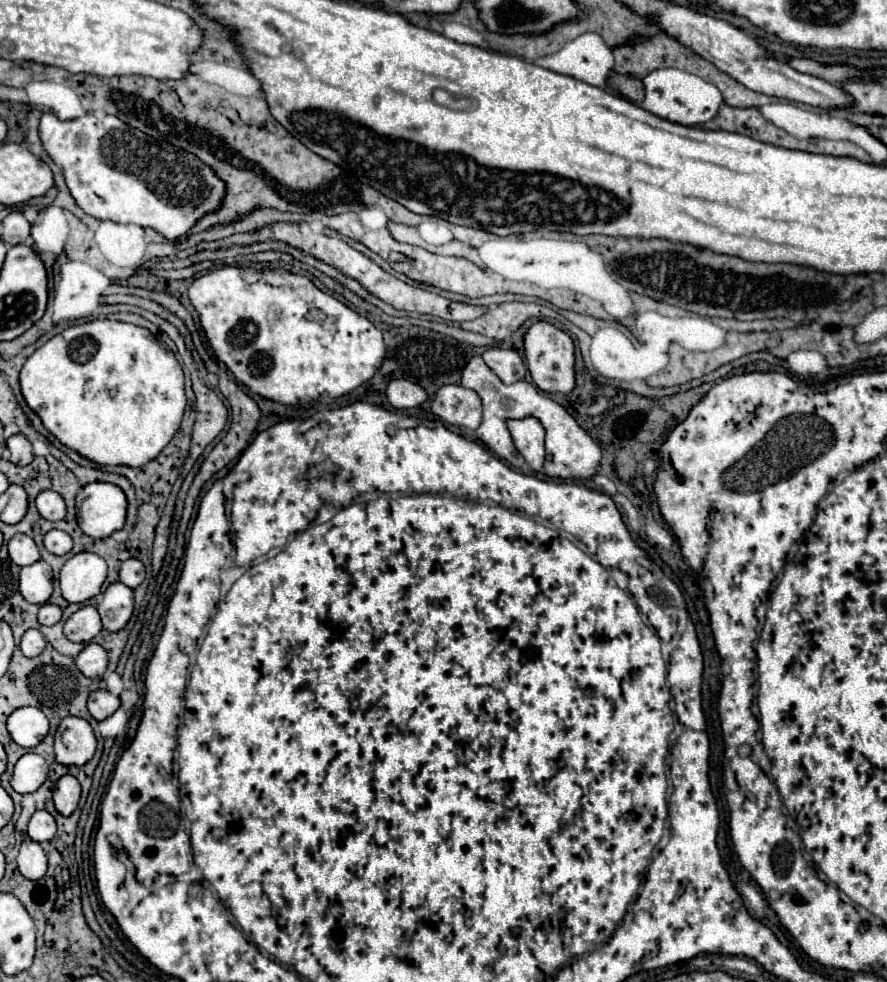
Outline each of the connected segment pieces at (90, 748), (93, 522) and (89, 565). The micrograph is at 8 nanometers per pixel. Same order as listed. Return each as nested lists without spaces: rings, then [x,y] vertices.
[[[66,717],[54,735],[54,751],[58,763],[82,767],[96,751],[96,737],[86,719]]]
[[[88,483],[76,497],[78,525],[96,539],[108,537],[124,527],[126,495],[114,483]]]
[[[76,553],[72,555],[62,571],[60,571],[60,589],[62,589],[62,597],[70,603],[84,603],[92,597],[96,597],[100,591],[102,591],[102,583],[106,581],[106,561],[96,555],[96,553]]]

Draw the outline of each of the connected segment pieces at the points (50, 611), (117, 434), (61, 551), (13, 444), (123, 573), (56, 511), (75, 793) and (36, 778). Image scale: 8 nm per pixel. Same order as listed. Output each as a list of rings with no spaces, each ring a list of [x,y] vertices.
[[[46,603],[40,607],[40,613],[38,613],[38,621],[42,625],[56,625],[62,617],[62,609],[58,605],[52,605],[52,603]]]
[[[110,319],[74,325],[48,339],[24,363],[20,385],[26,403],[40,415],[44,427],[60,443],[100,465],[146,465],[170,443],[186,409],[184,371],[174,353],[148,329]]]
[[[52,529],[44,535],[44,547],[54,555],[66,555],[72,549],[72,537],[66,531]]]
[[[12,435],[8,439],[8,449],[12,453],[10,461],[16,465],[30,465],[34,455],[32,455],[32,445],[24,435]]]
[[[126,559],[120,567],[120,581],[130,589],[136,589],[144,581],[146,569],[140,559]]]
[[[44,491],[36,497],[36,507],[38,513],[48,519],[48,521],[60,521],[66,515],[66,505],[64,499],[56,491]]]
[[[74,775],[60,777],[60,781],[56,783],[56,789],[54,789],[56,809],[64,817],[68,817],[78,807],[78,801],[80,801],[80,783],[78,783],[78,779]]]
[[[26,753],[18,759],[10,785],[18,793],[34,793],[48,777],[48,763],[36,753]]]

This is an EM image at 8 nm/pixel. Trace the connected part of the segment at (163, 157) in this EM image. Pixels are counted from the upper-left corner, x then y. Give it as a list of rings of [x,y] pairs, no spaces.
[[[48,111],[40,119],[40,139],[52,161],[62,167],[66,185],[76,203],[96,219],[150,227],[162,233],[168,241],[174,241],[186,235],[204,213],[216,211],[220,207],[220,197],[224,197],[224,183],[196,155],[186,153],[166,141],[156,141],[150,135],[132,129],[114,115],[96,117],[88,113],[78,119],[60,121]]]

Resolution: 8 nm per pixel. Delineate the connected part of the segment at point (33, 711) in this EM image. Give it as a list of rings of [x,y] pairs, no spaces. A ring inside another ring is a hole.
[[[20,707],[8,717],[8,731],[16,745],[32,749],[50,731],[48,717],[36,707]]]

